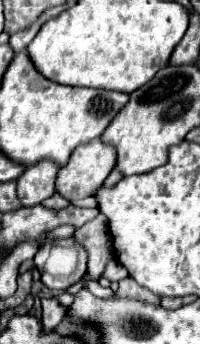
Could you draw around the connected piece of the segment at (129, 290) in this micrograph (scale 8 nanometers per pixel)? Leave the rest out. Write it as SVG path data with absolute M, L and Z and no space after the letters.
M124 278L124 280L120 280L120 288L118 288L116 296L120 296L120 298L140 300L140 302L146 302L146 304L152 304L152 306L160 306L160 298L158 298L156 294L146 292L144 288L140 288L132 278Z

